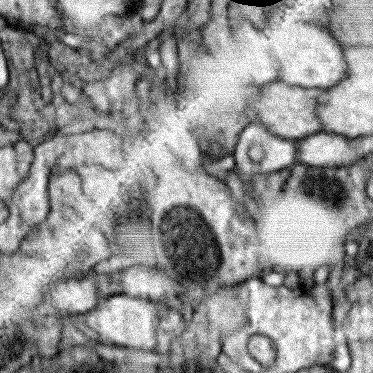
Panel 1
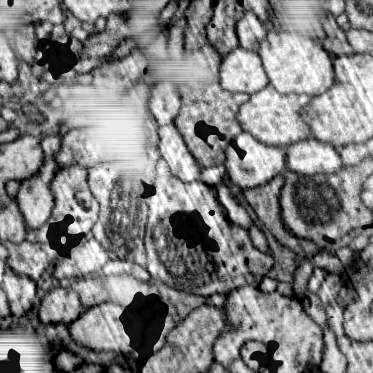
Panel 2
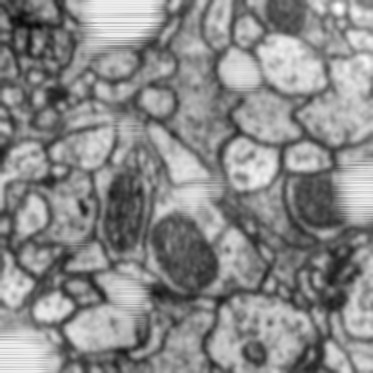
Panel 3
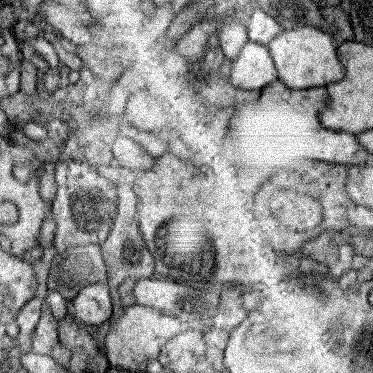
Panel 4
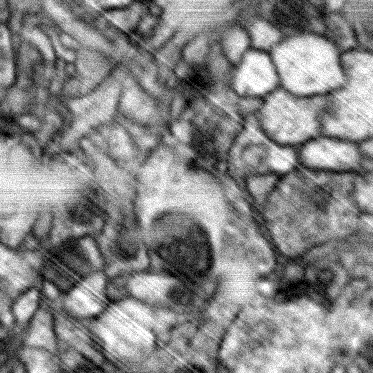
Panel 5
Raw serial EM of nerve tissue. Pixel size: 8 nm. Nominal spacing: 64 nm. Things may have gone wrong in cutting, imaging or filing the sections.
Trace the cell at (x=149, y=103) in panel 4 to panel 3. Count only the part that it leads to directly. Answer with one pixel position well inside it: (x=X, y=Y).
(x=120, y=64)

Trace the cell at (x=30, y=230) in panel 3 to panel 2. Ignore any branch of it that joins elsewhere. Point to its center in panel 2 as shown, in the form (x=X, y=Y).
(x=35, y=200)

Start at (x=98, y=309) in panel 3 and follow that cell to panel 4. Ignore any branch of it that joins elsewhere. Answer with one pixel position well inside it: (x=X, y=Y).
(x=138, y=337)

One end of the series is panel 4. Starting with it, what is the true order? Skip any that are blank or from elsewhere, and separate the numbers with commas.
4, 5, 1, 2, 3

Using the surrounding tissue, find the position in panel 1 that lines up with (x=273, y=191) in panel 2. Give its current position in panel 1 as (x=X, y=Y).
(x=280, y=185)

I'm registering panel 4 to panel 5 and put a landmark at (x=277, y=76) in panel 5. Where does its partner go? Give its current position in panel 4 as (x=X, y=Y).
(x=273, y=68)

